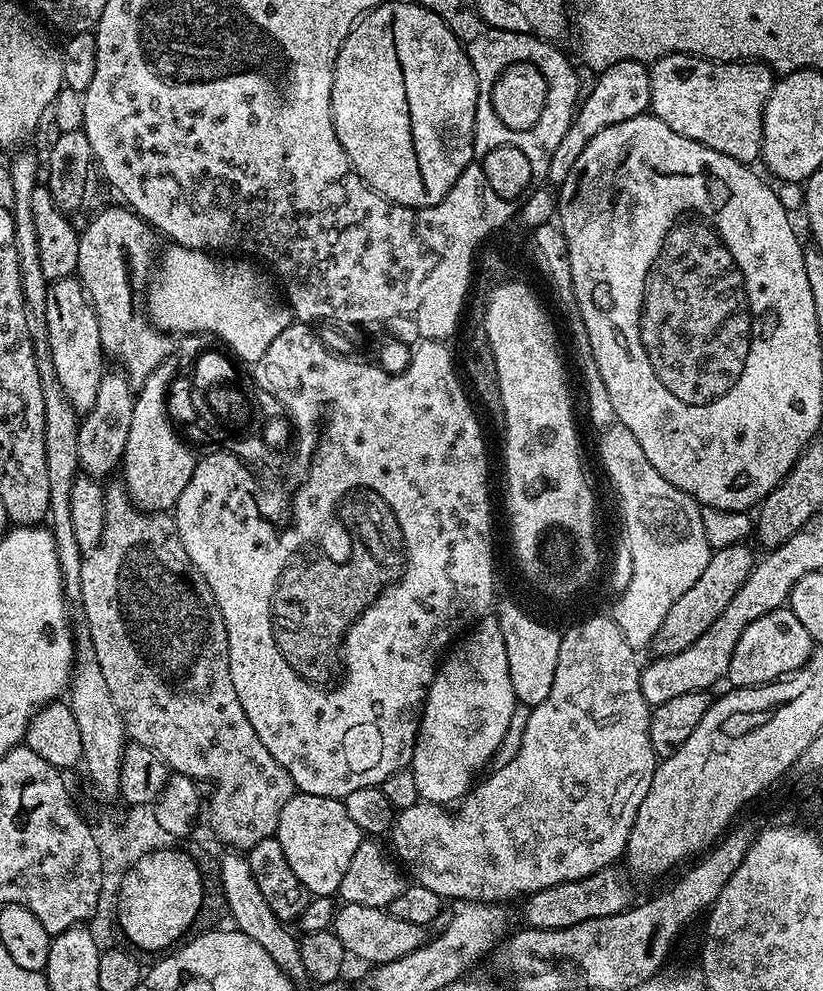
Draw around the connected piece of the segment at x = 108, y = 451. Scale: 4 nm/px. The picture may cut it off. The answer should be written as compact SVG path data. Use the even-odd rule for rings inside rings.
M105 371L98 385L94 406L83 413L78 430L78 462L80 472L103 481L112 471L119 469L124 462L126 441L130 438L130 421L134 414L134 388L129 384L123 371Z

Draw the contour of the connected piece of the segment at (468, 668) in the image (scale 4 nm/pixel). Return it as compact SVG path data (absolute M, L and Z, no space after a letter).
M473 627L467 635L472 639L472 660L451 660L448 655L441 659L420 714L420 729L416 735L410 771L414 774L421 801L430 804L452 806L472 791L476 772L483 773L491 765L492 755L498 750L502 738L506 738L510 718L518 703L510 682L510 664L506 662L506 642L502 642L502 630L480 632Z

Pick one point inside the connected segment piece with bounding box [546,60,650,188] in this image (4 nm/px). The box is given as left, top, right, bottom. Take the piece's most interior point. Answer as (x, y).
(622, 91)

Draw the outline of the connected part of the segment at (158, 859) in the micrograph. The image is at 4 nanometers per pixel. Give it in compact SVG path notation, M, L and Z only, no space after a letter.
M179 847L146 853L122 878L116 919L123 939L125 936L133 949L141 948L144 952L160 954L171 949L185 939L184 931L195 922L204 904L204 888L206 881L199 876L198 866Z

